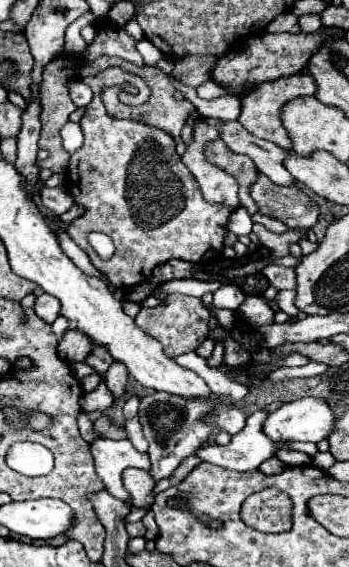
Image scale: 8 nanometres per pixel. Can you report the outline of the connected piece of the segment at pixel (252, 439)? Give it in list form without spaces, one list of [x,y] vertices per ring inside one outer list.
[[[260,409],[252,413],[246,419],[246,425],[242,431],[238,431],[232,441],[226,447],[220,445],[208,445],[204,449],[198,449],[198,457],[202,461],[234,469],[234,471],[252,471],[258,469],[260,463],[276,457],[276,453],[286,445],[278,441],[270,441],[266,433],[262,433],[262,421],[270,413]]]

